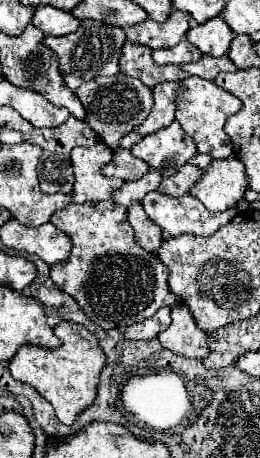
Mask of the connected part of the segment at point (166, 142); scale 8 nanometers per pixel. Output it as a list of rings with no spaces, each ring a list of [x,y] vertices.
[[[178,121],[156,131],[154,135],[146,135],[130,151],[134,157],[160,171],[162,177],[176,175],[178,169],[198,153],[194,139],[186,135]]]

